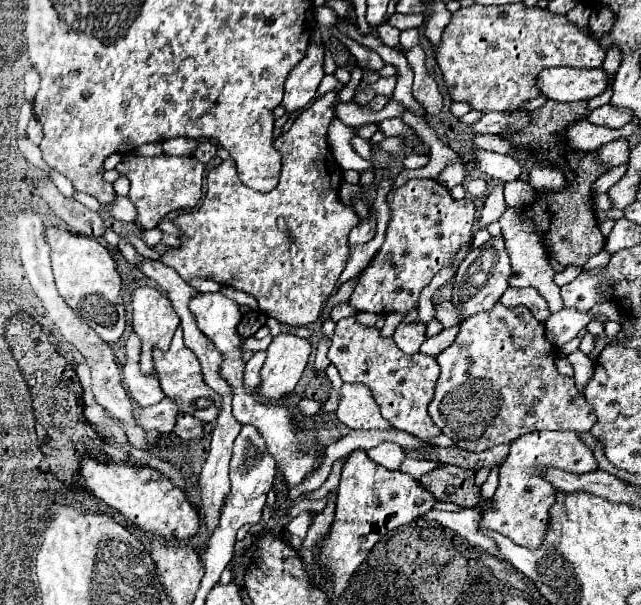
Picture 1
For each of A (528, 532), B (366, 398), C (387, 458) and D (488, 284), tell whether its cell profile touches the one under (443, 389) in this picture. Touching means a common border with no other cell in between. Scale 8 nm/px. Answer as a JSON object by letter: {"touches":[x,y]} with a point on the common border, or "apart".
{"A":{"touches":[549,430]},"B":"apart","C":"apart","D":{"touches":[480,312]}}

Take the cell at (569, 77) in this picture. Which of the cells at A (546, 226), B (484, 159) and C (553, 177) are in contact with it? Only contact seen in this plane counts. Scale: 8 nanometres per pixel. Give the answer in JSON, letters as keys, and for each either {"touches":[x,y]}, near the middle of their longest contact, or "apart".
{"A":{"touches":[569,101]},"B":"apart","C":"apart"}

